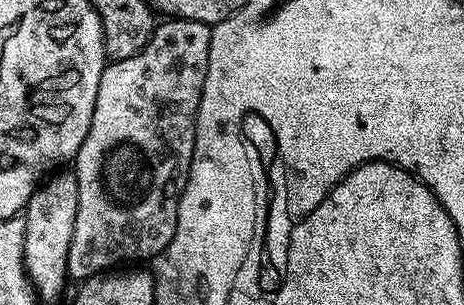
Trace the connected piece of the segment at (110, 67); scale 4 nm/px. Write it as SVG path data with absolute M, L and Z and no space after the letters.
M168 18L165 21L165 24L157 23L155 25L152 36L149 37L140 52L128 58L111 61L105 67L103 74L100 75L90 130L74 157L74 171L76 174L76 185L78 186L78 210L76 211L74 234L68 247L67 257L68 275L73 281L87 280L88 277L103 273L105 270L115 269L117 266L123 265L120 264L123 260L140 262L143 256L155 257L167 248L176 229L178 193L181 191L182 181L185 179L186 173L191 169L192 151L196 145L196 111L200 105L200 91L204 88L204 79L206 78L212 28L197 20Z

